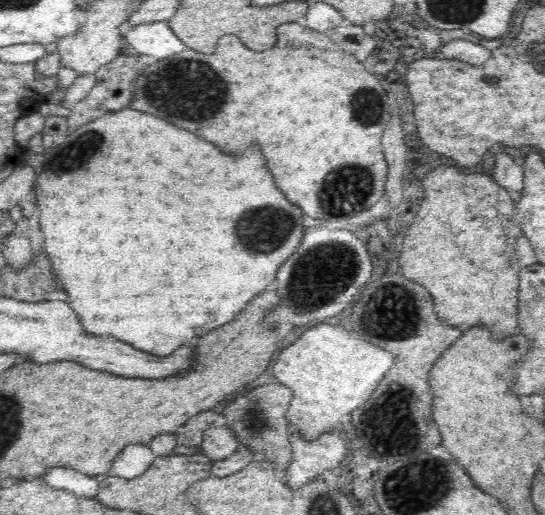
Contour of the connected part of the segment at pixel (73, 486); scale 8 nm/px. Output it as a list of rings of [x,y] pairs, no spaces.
[[[62,466],[48,468],[42,478],[52,488],[68,490],[72,494],[86,496],[86,498],[96,499],[98,488],[100,488],[99,479],[93,476],[86,476],[86,474],[80,474],[78,470],[72,470],[72,468],[62,468]]]

